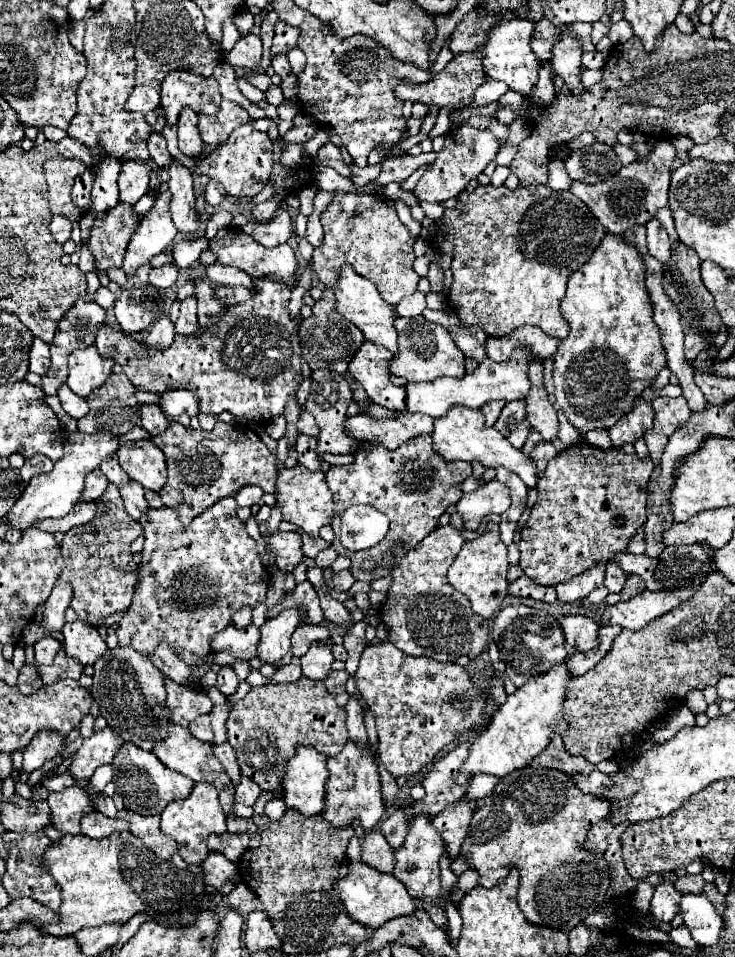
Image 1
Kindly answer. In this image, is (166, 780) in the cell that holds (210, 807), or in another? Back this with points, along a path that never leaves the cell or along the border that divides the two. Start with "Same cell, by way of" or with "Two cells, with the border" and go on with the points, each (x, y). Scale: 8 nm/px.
Two cells, with the border (160, 816), (163, 809), (169, 803), (186, 799), (196, 784)

